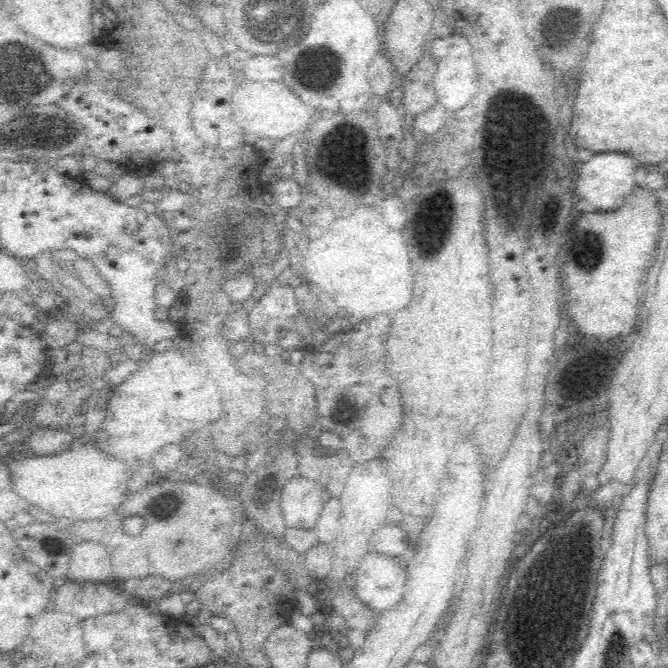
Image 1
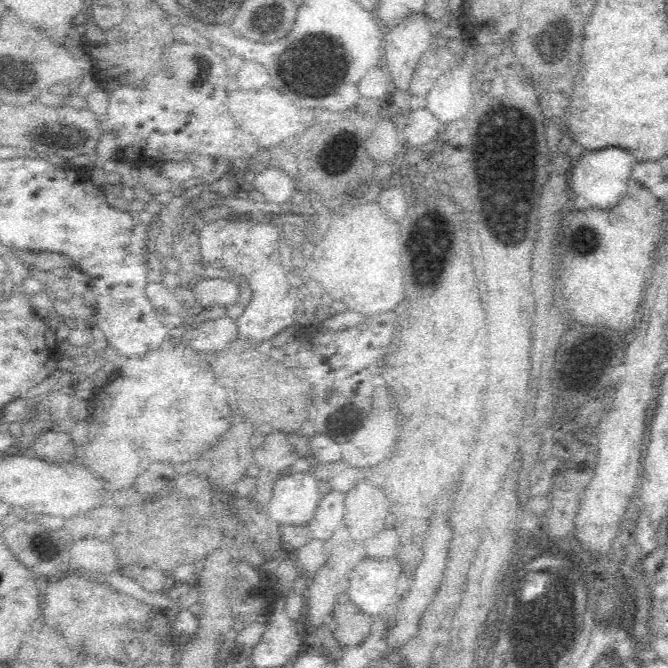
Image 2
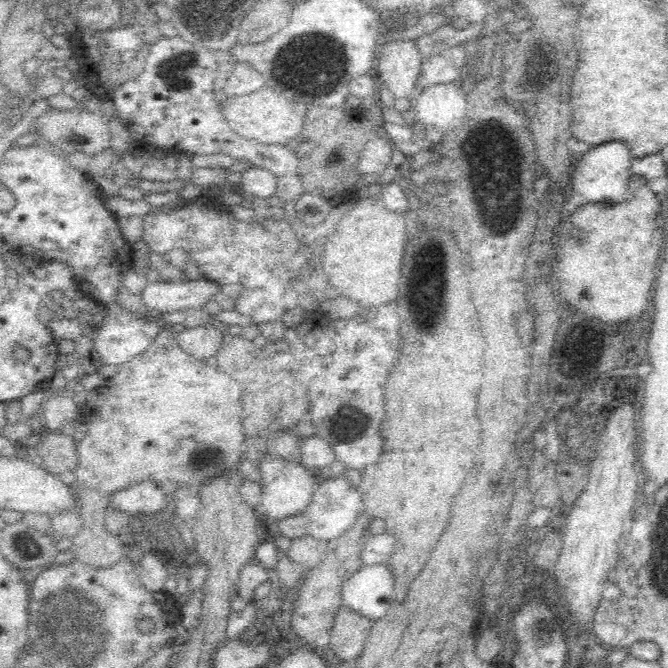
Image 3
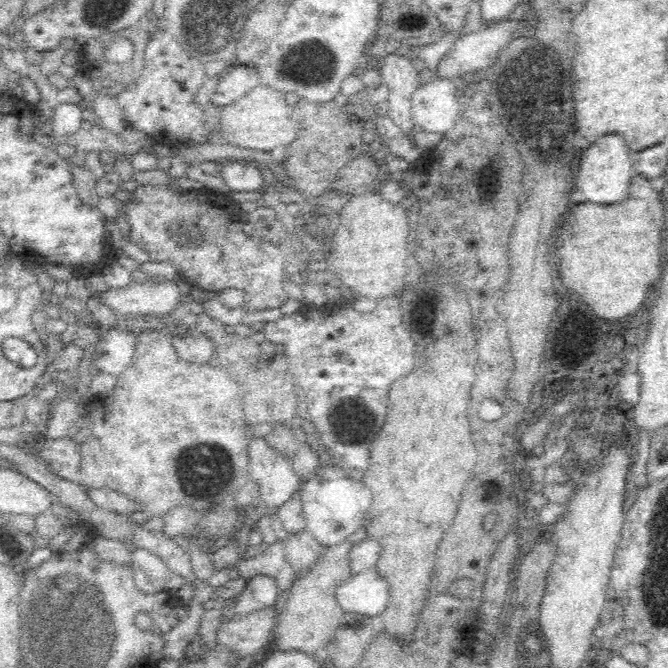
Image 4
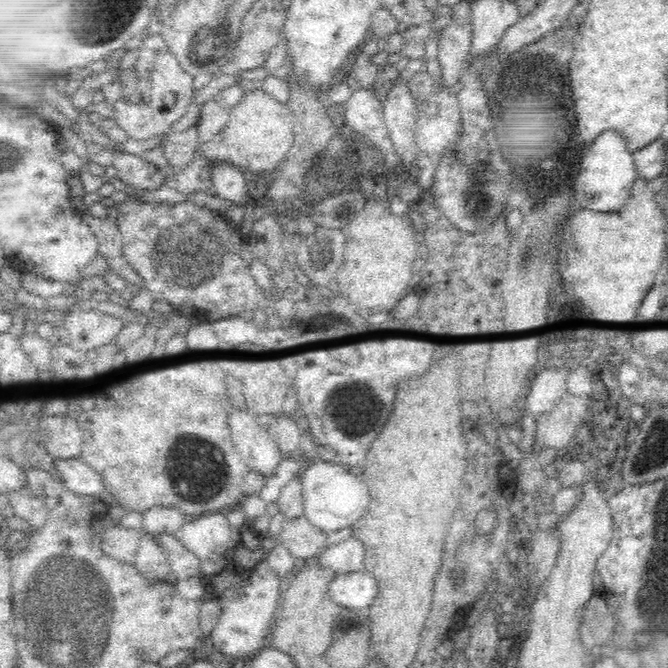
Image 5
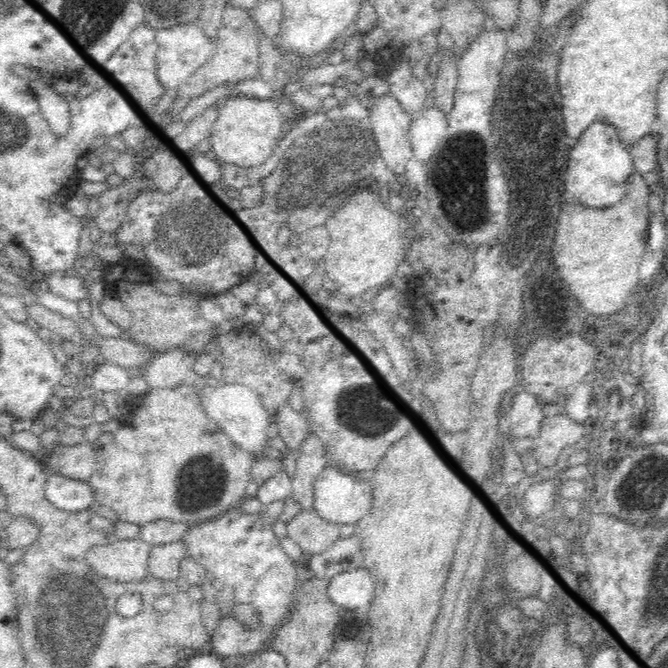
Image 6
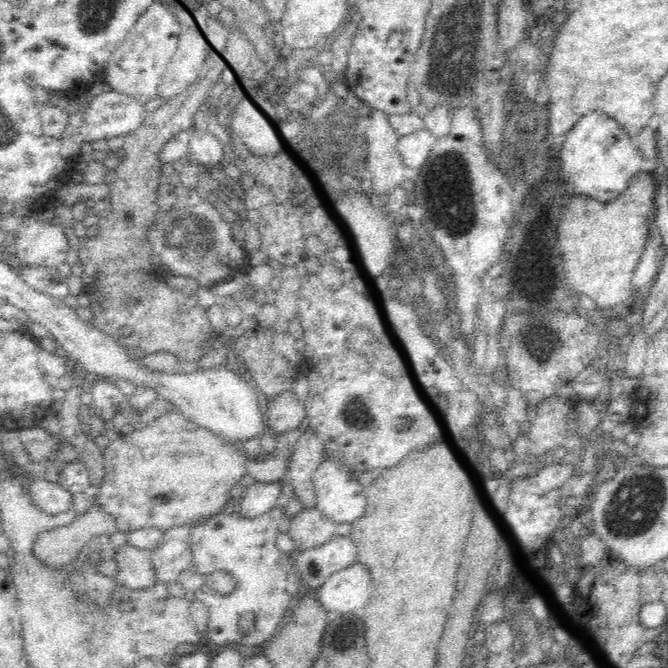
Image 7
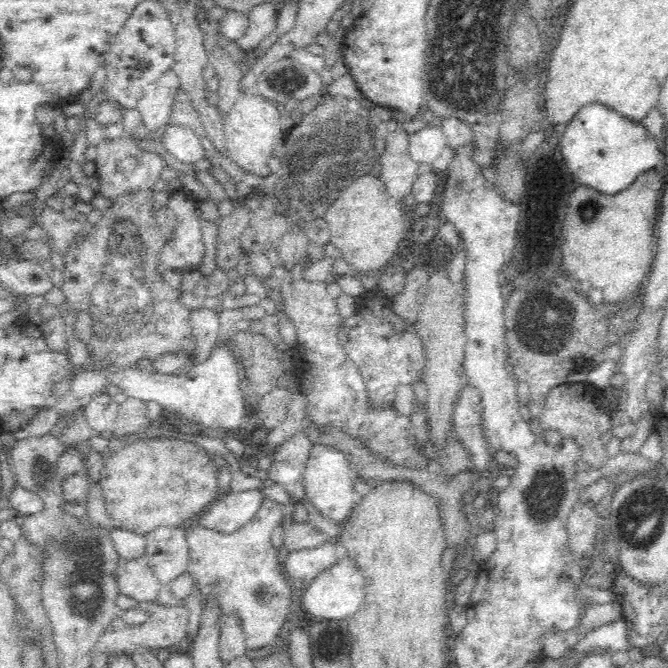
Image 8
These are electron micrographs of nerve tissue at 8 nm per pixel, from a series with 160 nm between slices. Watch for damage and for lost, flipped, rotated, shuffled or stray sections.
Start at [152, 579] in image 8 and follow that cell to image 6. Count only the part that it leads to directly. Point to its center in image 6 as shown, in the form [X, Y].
[129, 560]

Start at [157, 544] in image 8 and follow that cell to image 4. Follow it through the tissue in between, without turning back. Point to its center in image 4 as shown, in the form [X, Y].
[151, 573]

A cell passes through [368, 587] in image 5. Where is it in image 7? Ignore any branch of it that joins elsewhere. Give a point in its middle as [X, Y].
[347, 591]

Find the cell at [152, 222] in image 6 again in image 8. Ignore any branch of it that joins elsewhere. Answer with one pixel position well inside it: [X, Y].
[185, 247]

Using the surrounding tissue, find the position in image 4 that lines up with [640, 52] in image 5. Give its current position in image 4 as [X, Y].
[640, 49]

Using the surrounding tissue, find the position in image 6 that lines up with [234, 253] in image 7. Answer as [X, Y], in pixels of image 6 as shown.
[231, 252]

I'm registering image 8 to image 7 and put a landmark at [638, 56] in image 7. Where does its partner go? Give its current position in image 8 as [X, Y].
[640, 54]

